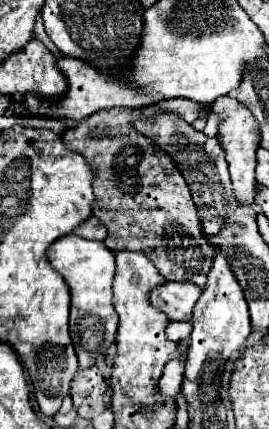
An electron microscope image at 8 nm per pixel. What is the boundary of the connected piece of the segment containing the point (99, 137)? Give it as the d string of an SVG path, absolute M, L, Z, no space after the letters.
M165 100L153 106L145 108L113 108L105 112L97 112L81 122L75 124L75 128L69 128L63 134L63 144L67 150L81 154L91 170L95 172L93 190L95 190L95 204L93 214L105 224L107 238L105 246L113 252L117 250L133 250L143 252L159 270L159 274L165 280L189 280L193 274L209 274L213 258L217 254L217 248L209 248L207 240L201 236L201 224L197 216L197 208L189 196L189 188L185 178L181 176L175 160L167 156L167 152L135 130L137 120L155 120L161 112L175 112L179 114L187 124L193 124L197 120L197 108L201 104L193 104L193 100Z

